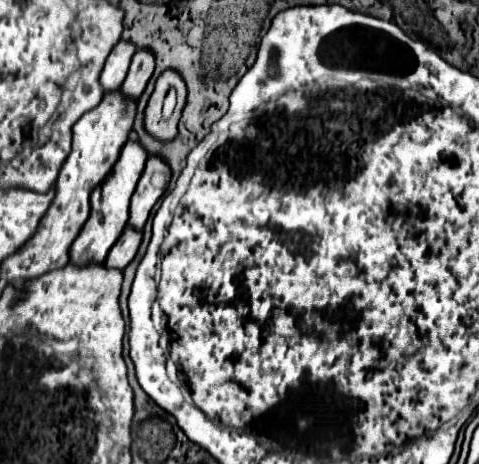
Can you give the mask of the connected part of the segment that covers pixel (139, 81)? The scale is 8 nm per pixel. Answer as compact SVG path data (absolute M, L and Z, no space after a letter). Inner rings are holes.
M142 48L134 54L132 58L132 64L130 64L130 70L128 70L128 76L124 80L124 84L120 86L120 94L126 98L126 100L138 100L140 94L144 92L150 76L154 72L154 56L148 48Z

